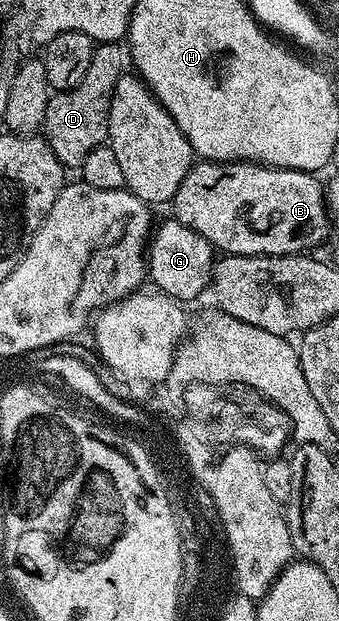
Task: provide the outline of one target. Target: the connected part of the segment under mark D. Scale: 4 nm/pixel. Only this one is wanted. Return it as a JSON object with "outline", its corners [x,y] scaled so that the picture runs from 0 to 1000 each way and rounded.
{"outline":[[[360,68],[289,71],[251,124],[239,124],[239,130],[227,130],[215,143],[153,151],[133,176],[121,216],[189,271],[242,271],[251,253],[263,253],[274,240],[316,230],[322,169],[333,163],[333,143],[345,143],[345,130],[369,119],[378,101],[381,89]]]}

